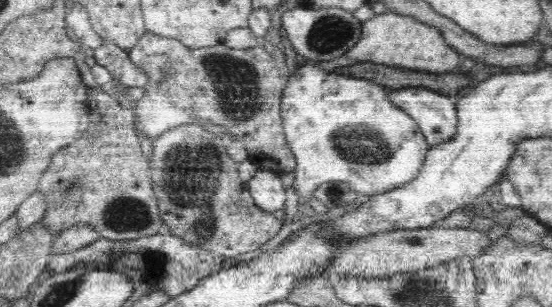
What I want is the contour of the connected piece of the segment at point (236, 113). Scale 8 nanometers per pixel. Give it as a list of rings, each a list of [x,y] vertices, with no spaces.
[[[146,32],[128,56],[133,64],[148,75],[148,83],[143,86],[144,95],[135,102],[133,108],[137,116],[135,129],[140,138],[147,136],[154,142],[167,130],[182,124],[203,127],[210,122],[224,128],[234,141],[239,141],[248,151],[248,160],[259,169],[268,170],[278,176],[295,170],[296,159],[290,151],[281,125],[281,98],[291,72],[286,65],[285,54],[274,44],[261,43],[244,50],[229,48],[222,43],[209,48],[190,49],[178,40]]]

